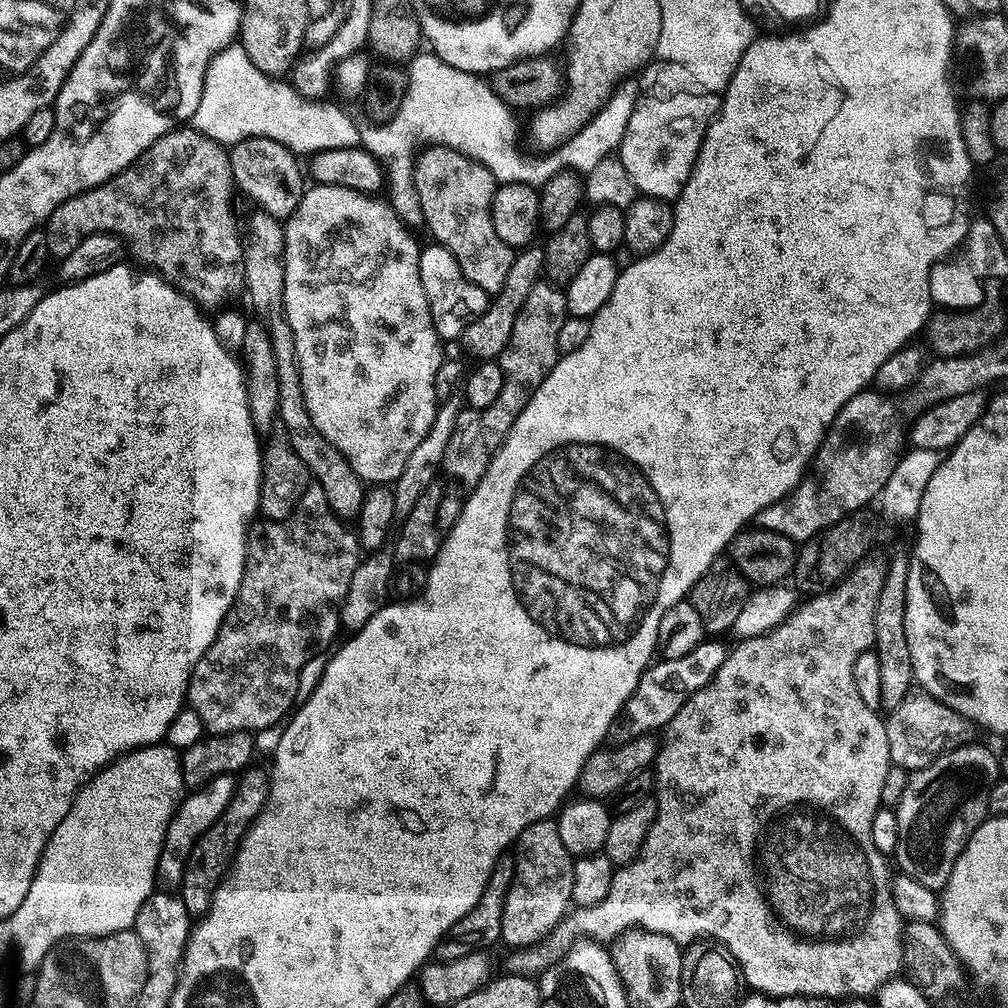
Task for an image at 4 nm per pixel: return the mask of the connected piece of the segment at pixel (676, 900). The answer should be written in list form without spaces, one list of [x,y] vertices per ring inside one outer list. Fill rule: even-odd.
[[[865,558],[840,581],[839,584],[829,588],[827,592],[817,592],[809,595],[805,602],[797,603],[792,612],[774,630],[770,630],[761,636],[755,636],[749,640],[741,640],[729,651],[728,656],[722,662],[722,666],[714,674],[714,678],[702,690],[693,694],[674,714],[674,718],[664,727],[662,735],[658,740],[656,757],[654,761],[654,799],[656,802],[656,811],[653,815],[653,822],[650,830],[647,832],[646,842],[643,843],[643,849],[640,855],[632,862],[621,865],[612,875],[609,889],[609,898],[603,902],[602,906],[597,906],[592,910],[582,910],[575,913],[575,925],[584,933],[588,933],[603,940],[612,941],[626,928],[646,928],[654,933],[666,934],[672,941],[681,946],[687,946],[695,943],[697,938],[712,936],[716,938],[717,943],[723,945],[728,954],[735,960],[741,977],[752,986],[750,987],[757,993],[781,998],[783,996],[806,996],[806,997],[826,997],[831,999],[841,999],[848,997],[864,998],[873,995],[885,980],[893,977],[901,971],[903,965],[903,941],[902,941],[902,917],[894,906],[892,897],[892,886],[890,883],[890,871],[888,872],[889,861],[874,846],[874,837],[870,835],[870,822],[874,822],[874,814],[881,808],[880,799],[882,798],[882,782],[886,782],[886,774],[892,764],[890,758],[890,746],[886,742],[886,720],[877,709],[866,706],[854,686],[854,662],[858,662],[858,654],[869,651],[876,643],[874,634],[874,606],[878,606],[878,594],[882,594],[882,582],[886,571],[885,561],[872,560]]]

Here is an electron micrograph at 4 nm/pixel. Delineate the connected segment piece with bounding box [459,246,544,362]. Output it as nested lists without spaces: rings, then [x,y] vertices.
[[[528,246],[517,251],[512,258],[510,271],[506,274],[506,282],[502,282],[502,290],[488,301],[488,308],[461,334],[459,343],[473,356],[476,362],[492,362],[502,354],[506,342],[510,342],[510,330],[514,330],[514,318],[518,318],[518,310],[522,310],[522,302],[526,302],[526,294],[541,279],[544,271],[544,250],[540,246]]]

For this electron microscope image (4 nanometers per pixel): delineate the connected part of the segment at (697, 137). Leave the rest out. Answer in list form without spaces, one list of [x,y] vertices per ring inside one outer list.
[[[654,60],[637,81],[634,110],[616,157],[641,194],[662,202],[675,201],[688,181],[709,126],[720,111],[721,95],[706,91],[684,66]]]

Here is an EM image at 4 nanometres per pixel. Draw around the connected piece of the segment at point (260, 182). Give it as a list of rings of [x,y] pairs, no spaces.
[[[259,136],[233,145],[229,151],[229,160],[235,187],[239,191],[241,189],[261,211],[279,220],[291,216],[306,187],[305,181],[302,182],[304,172],[295,153],[273,139]]]

